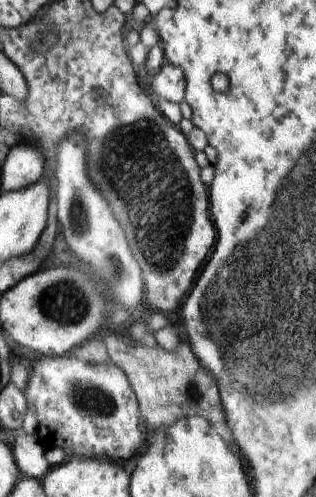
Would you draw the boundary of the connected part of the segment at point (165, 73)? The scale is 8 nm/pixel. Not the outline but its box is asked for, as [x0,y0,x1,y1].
[150,62,186,103]

